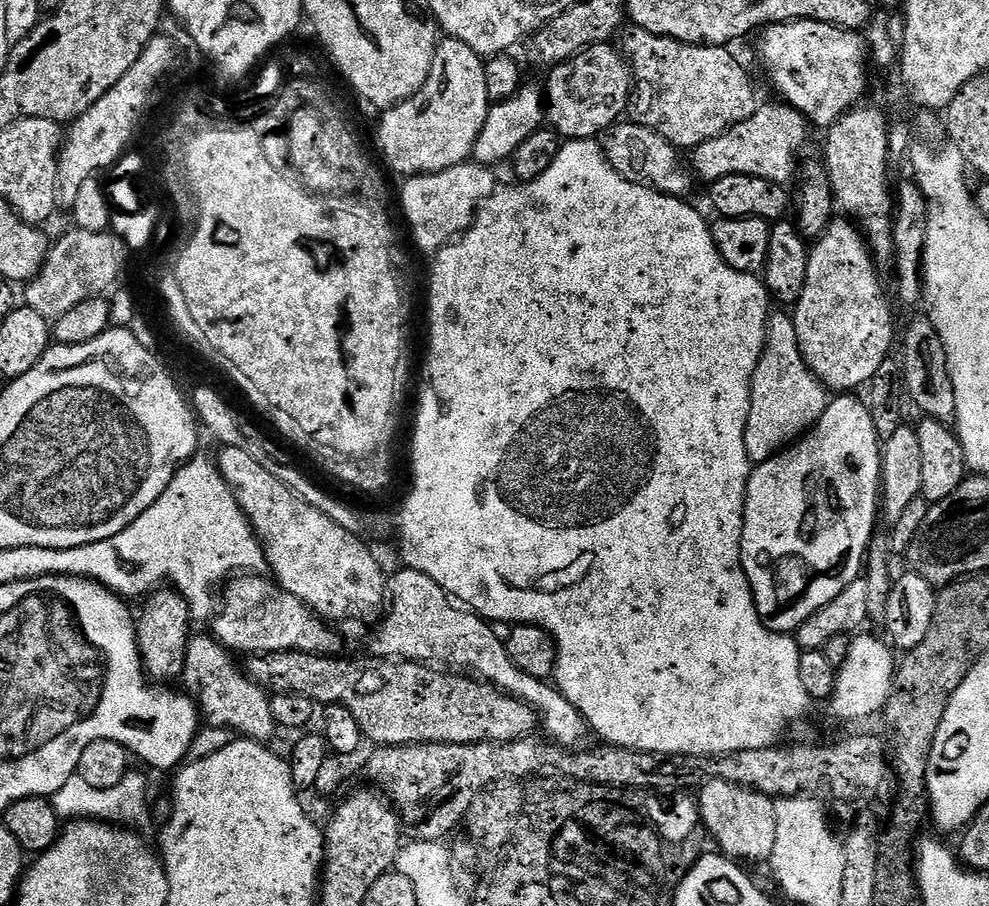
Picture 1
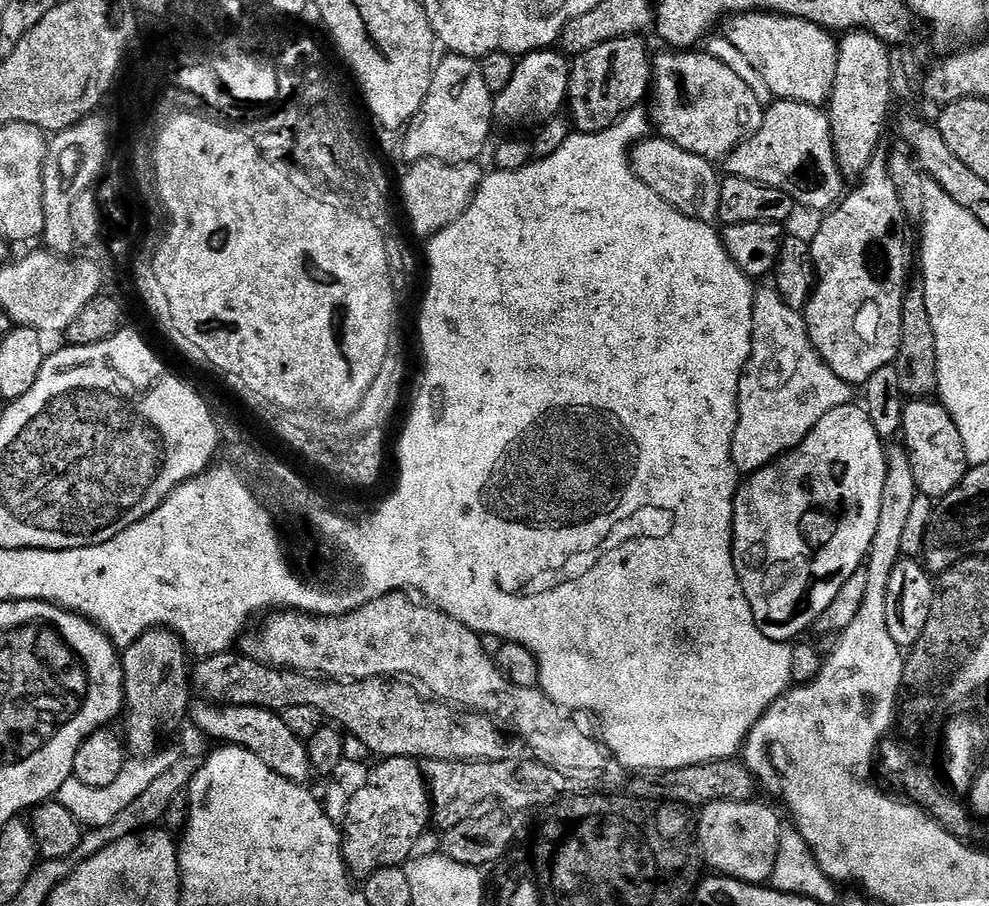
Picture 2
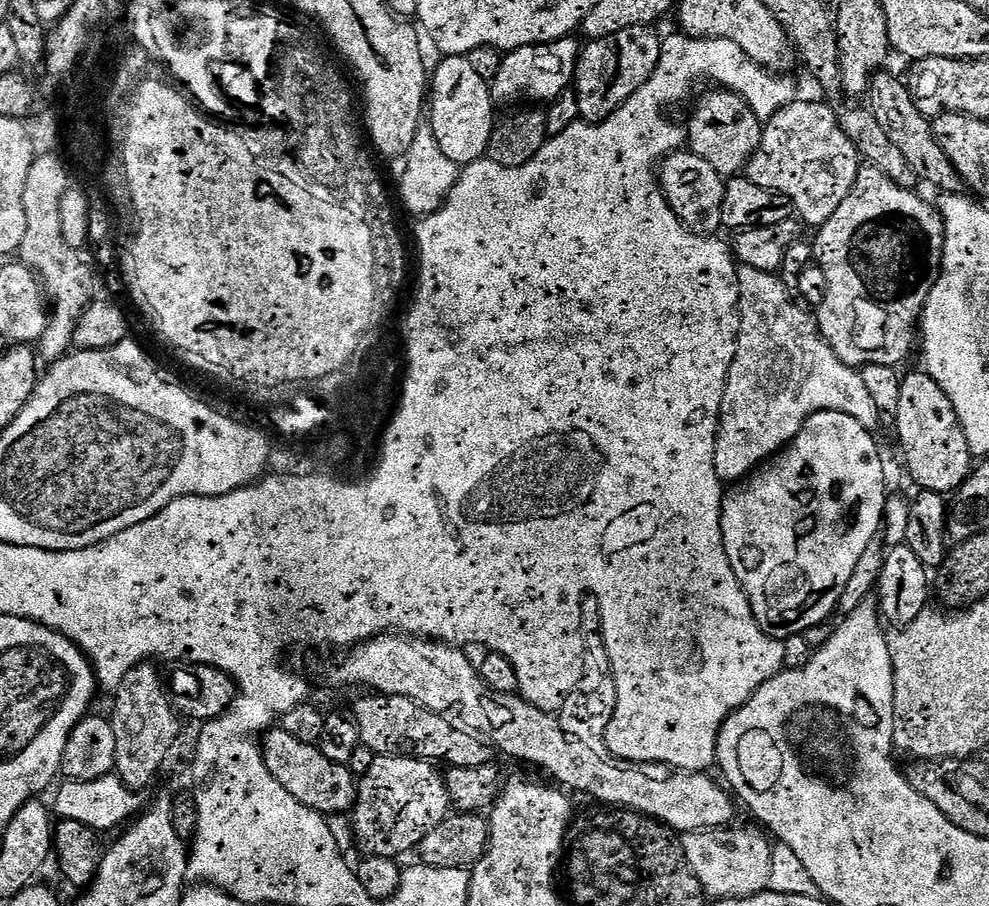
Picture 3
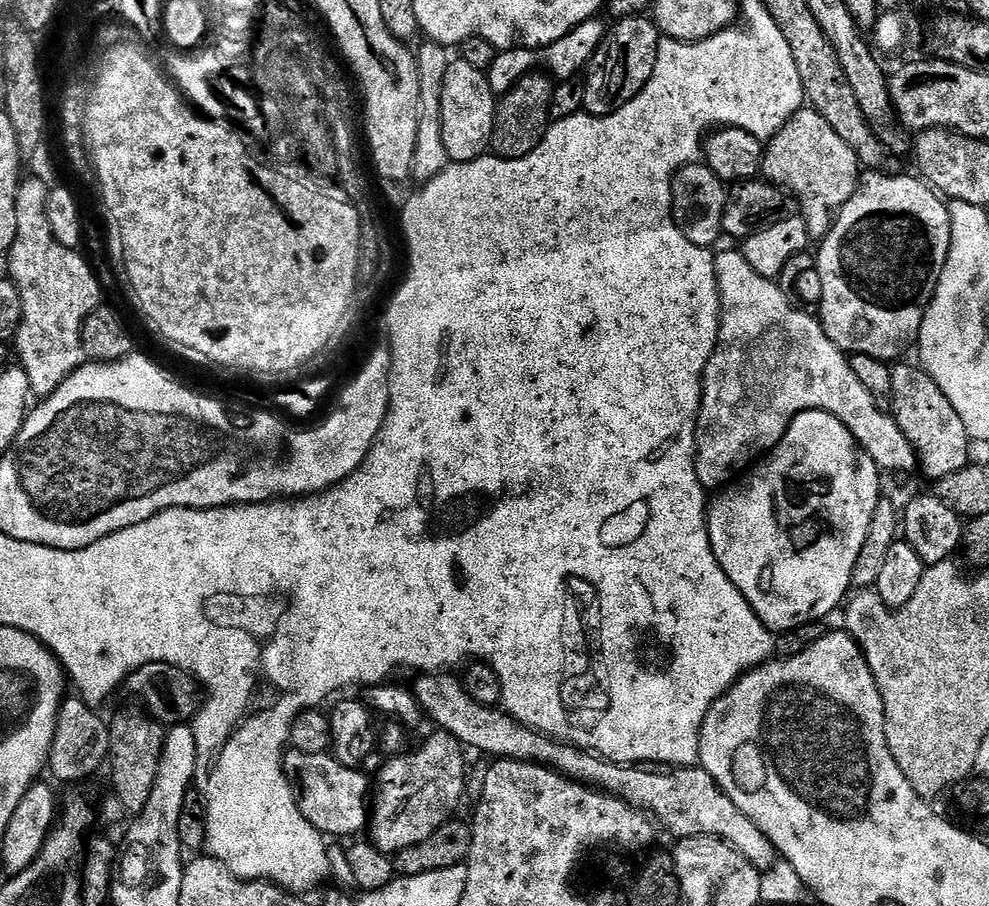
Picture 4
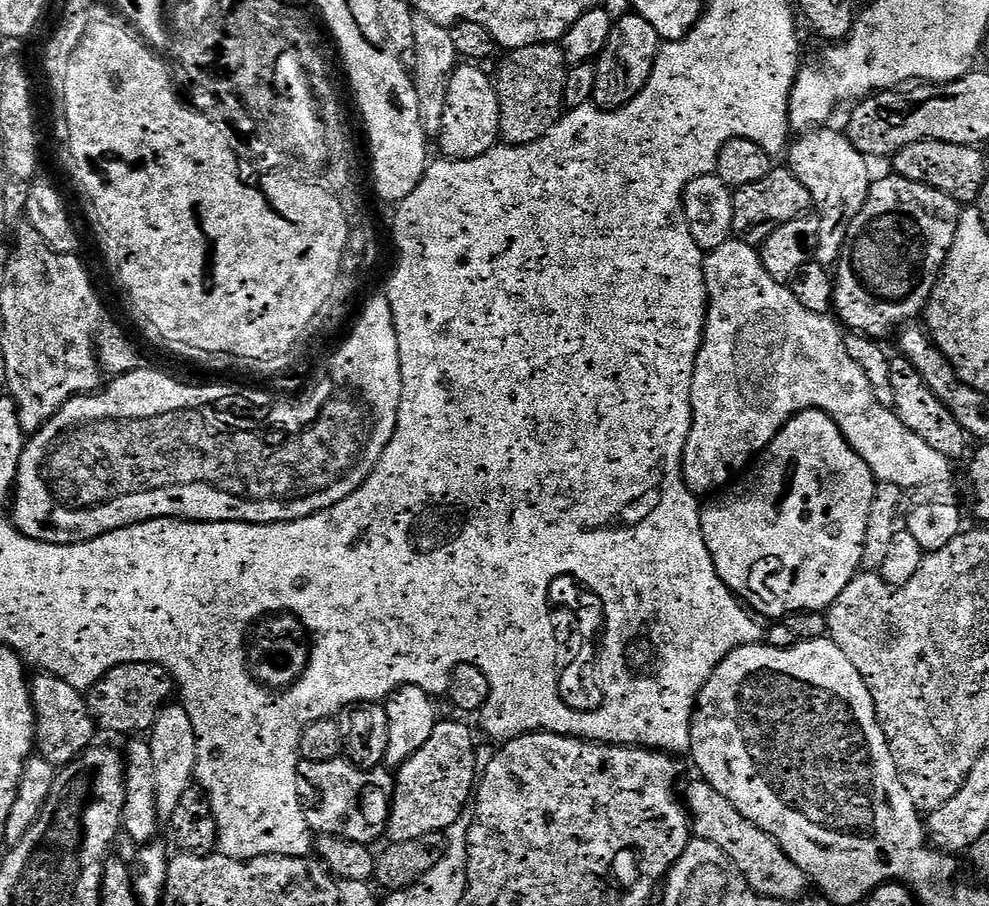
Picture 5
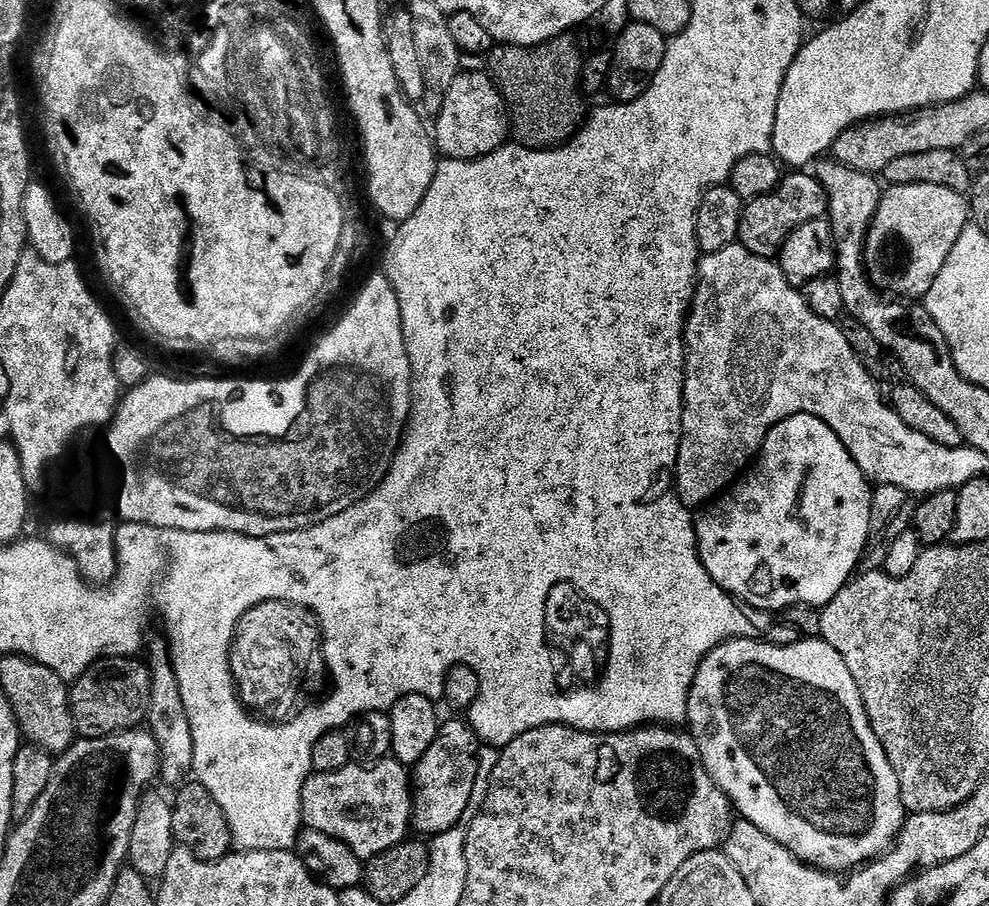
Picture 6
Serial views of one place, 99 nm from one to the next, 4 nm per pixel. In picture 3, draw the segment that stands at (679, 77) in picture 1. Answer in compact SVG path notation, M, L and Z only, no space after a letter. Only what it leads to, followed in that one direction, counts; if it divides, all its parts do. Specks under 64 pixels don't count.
M712 90L696 104L686 123L686 144L698 158L710 164L719 176L735 178L747 169L748 159L760 148L762 122L741 96L727 90Z

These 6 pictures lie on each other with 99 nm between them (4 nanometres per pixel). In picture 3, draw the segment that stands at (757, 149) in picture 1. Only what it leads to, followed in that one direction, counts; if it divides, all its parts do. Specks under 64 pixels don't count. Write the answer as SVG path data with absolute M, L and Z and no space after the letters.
M797 98L775 112L763 125L760 148L748 159L746 175L750 182L754 182L754 186L762 186L766 190L790 198L793 209L805 225L819 226L830 219L834 210L838 210L838 206L842 206L842 202L856 185L861 167L862 157L855 143L841 128L837 113L832 113L824 104Z

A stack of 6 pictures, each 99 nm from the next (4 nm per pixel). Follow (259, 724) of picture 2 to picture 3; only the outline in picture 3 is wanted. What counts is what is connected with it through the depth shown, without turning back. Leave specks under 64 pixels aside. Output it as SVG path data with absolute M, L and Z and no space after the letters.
M274 726L262 738L263 762L288 794L325 817L351 813L356 803L357 781L347 765L332 763L315 744L299 742L284 728Z

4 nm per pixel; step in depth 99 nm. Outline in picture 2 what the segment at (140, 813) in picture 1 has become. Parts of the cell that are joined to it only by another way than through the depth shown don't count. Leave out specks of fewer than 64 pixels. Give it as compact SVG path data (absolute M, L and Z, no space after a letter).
M176 744L167 748L157 749L155 753L141 757L127 757L123 770L116 781L106 788L92 788L82 784L76 777L67 779L59 788L56 799L66 807L70 814L74 814L77 821L86 828L97 828L106 826L107 823L115 819L115 815L123 811L135 798L143 793L164 771L170 770L186 754L186 748Z

